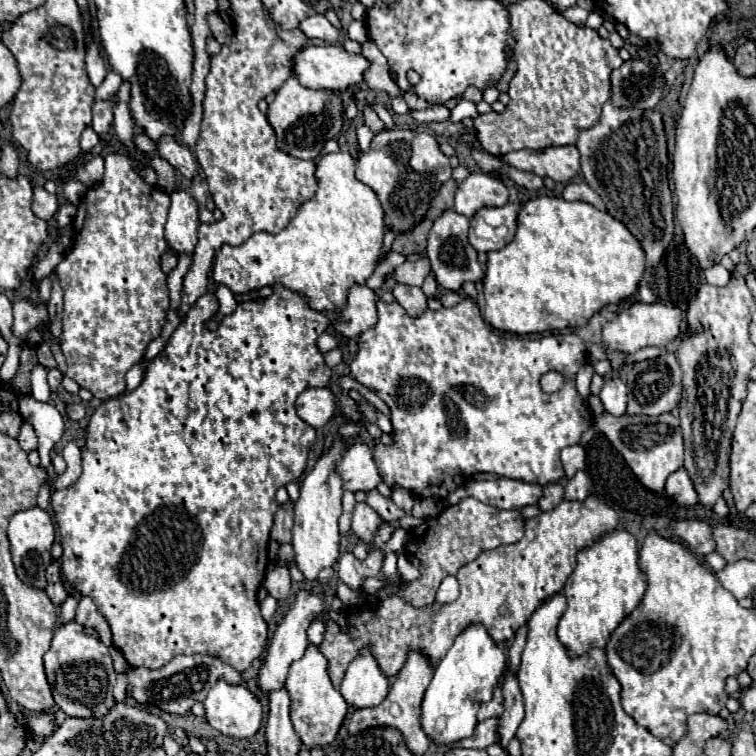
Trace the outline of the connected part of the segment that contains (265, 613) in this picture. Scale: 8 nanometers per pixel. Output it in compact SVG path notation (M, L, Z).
M268 595L264 601L260 601L262 617L264 617L266 621L270 621L270 619L272 619L272 615L274 615L274 611L276 611L276 607L278 607L278 601L276 601L276 599L272 599L272 597Z

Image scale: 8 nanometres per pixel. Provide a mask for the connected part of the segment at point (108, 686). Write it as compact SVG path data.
M74 621L58 627L52 645L44 655L44 667L54 701L62 711L66 711L68 717L102 719L108 715L114 705L112 687L116 683L116 673L108 649L100 643L94 629L86 629Z

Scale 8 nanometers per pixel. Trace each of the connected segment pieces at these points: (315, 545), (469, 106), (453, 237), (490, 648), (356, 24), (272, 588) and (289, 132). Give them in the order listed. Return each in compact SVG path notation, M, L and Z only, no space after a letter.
M344 423L340 425L340 441L332 445L330 451L326 451L312 471L304 477L300 485L300 497L294 505L294 529L292 529L292 547L294 547L294 563L302 571L306 581L314 581L318 573L326 567L332 567L338 559L338 545L340 545L340 533L338 533L338 519L342 515L342 479L336 473L336 461L340 459L340 453L346 449L342 441L348 437L354 437L362 425L360 423Z
M462 99L462 101L458 101L458 105L452 109L448 121L452 121L452 123L460 123L464 117L472 117L472 119L476 119L476 115L478 115L476 105L474 105L472 101Z
M448 209L434 221L434 225L430 229L426 257L432 265L436 281L444 289L458 291L464 281L478 281L484 277L484 271L476 261L476 251L468 245L468 227L470 227L470 221L464 215Z
M470 625L464 629L446 657L434 671L434 677L426 689L422 701L422 729L434 745L452 745L472 735L476 727L476 713L482 703L492 699L492 689L500 683L506 671L506 657L502 649L490 639L482 625Z
M352 21L350 23L350 27L348 27L348 39L352 39L352 41L366 41L368 39L364 21Z
M276 565L274 569L270 569L266 573L266 579L264 579L264 589L276 597L278 601L286 599L288 593L290 593L290 573L288 573L288 567L284 565Z
M290 77L276 93L276 99L268 105L268 123L276 133L276 147L280 151L298 157L298 159L316 159L326 139L338 137L344 119L342 119L342 99L334 91L314 91L298 83L296 77Z

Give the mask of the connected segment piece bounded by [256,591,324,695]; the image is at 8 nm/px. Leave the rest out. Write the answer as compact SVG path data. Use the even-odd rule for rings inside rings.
M300 591L296 595L296 601L292 605L292 609L288 611L288 615L282 619L282 623L278 625L272 641L270 641L270 647L266 651L266 657L262 659L262 665L258 669L258 675L256 675L256 687L264 693L264 695L270 695L272 691L284 687L284 681L288 677L288 669L292 665L292 661L300 659L308 647L308 639L306 639L306 629L310 625L310 619L314 619L320 611L324 609L322 605L322 597L316 595L316 593L306 593L306 591Z

